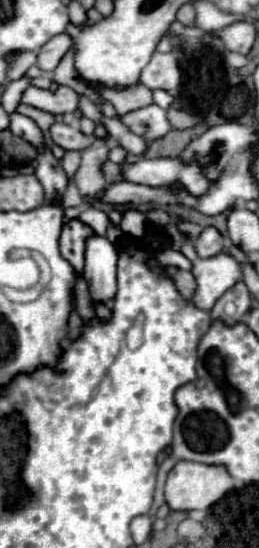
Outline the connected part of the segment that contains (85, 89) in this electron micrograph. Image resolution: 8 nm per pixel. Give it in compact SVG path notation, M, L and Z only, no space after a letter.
M72 48L72 50L62 58L62 62L58 64L58 68L56 68L54 74L52 74L52 82L56 82L58 86L74 88L76 92L80 92L80 94L89 97L90 94L94 92L94 88L76 72L74 54L76 54L76 50Z

